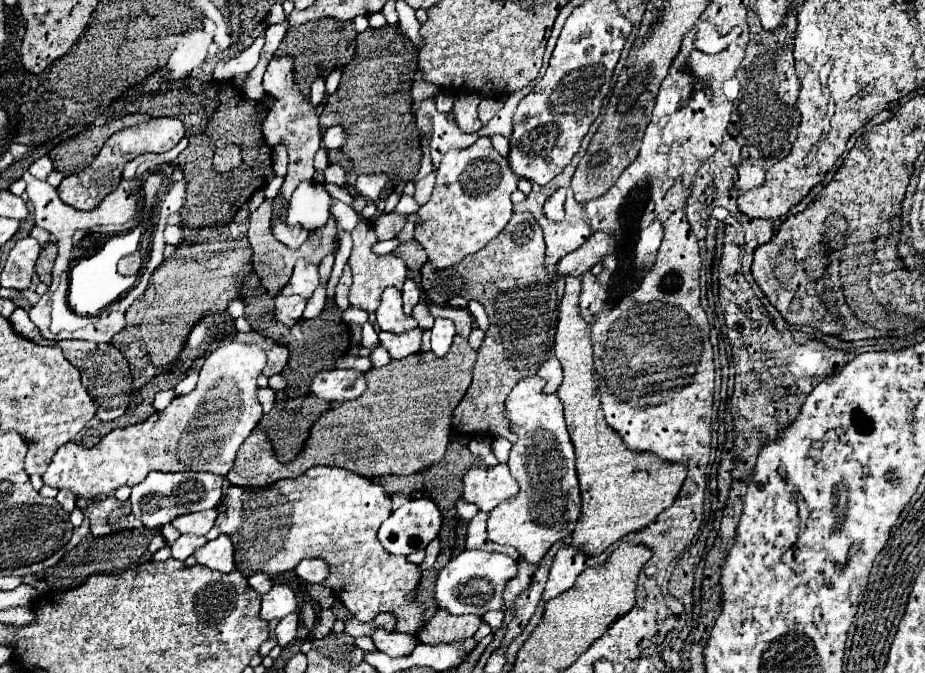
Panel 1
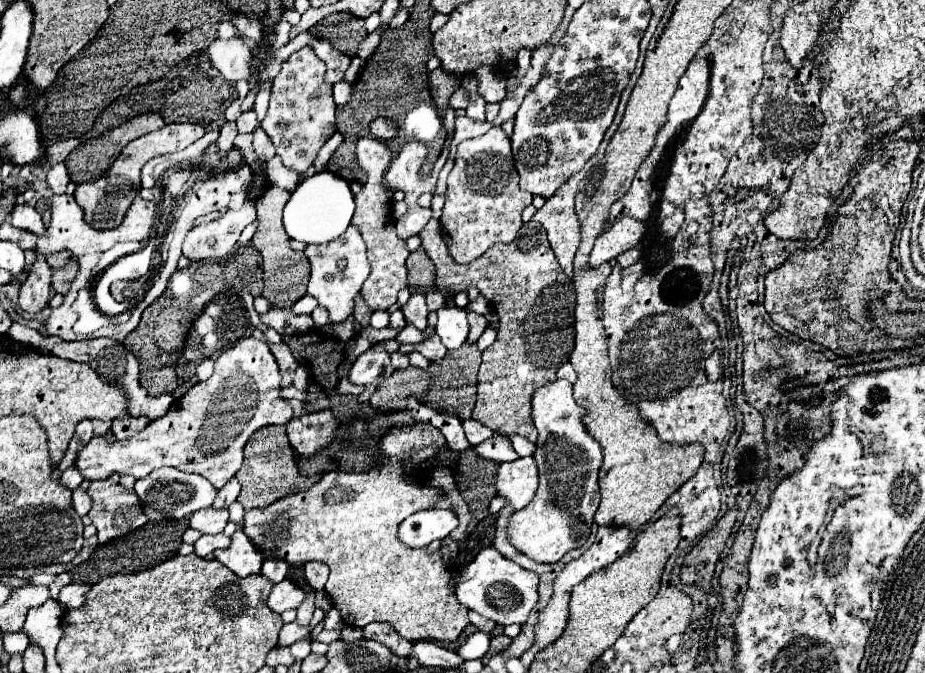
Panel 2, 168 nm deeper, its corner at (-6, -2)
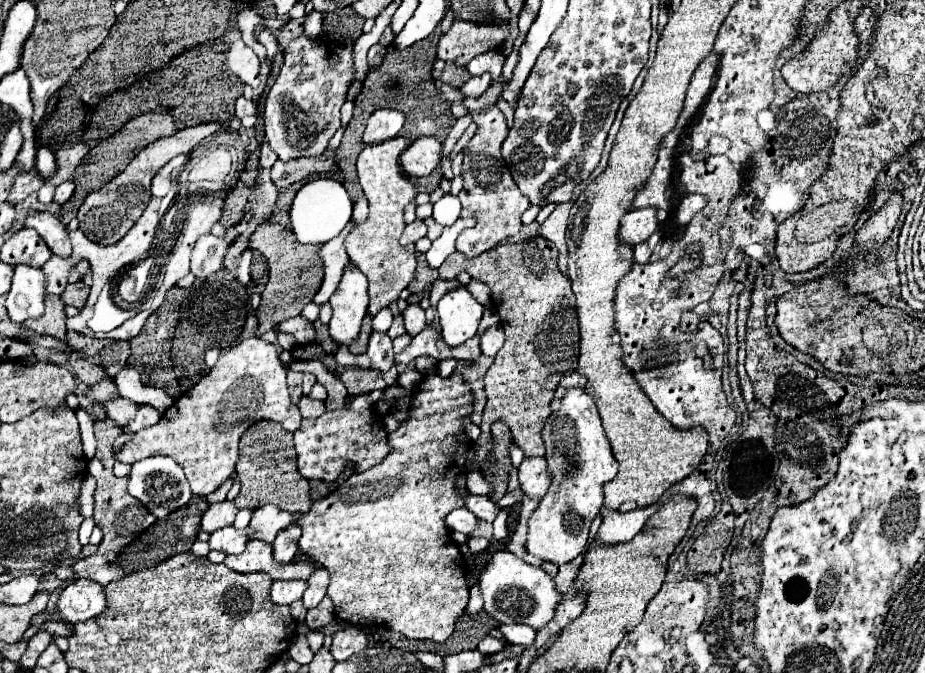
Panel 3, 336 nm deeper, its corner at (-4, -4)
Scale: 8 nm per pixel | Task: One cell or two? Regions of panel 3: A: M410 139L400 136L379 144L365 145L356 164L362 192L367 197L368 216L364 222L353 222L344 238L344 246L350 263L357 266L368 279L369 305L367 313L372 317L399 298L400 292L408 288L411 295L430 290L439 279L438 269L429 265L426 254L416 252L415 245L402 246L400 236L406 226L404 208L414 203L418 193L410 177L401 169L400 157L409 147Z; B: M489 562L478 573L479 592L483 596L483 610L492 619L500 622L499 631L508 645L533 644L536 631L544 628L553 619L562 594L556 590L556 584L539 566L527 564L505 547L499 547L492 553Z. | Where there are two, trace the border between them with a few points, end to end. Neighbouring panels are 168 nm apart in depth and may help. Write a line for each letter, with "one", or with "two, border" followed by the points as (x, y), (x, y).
A: two, border (416, 252), (415, 268), (412, 279), (407, 284), (407, 287)
B: two, border (500, 624), (517, 621), (530, 625), (535, 631)

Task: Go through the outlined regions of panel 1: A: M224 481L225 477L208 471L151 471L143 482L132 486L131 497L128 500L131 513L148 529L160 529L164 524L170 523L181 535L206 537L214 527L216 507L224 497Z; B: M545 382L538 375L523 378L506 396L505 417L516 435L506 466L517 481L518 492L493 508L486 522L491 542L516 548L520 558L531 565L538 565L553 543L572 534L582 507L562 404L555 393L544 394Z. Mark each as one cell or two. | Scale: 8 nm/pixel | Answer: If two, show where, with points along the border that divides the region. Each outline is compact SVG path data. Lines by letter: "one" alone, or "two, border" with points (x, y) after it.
A: two, border (215, 509), (184, 513), (177, 515), (169, 522)
B: one

